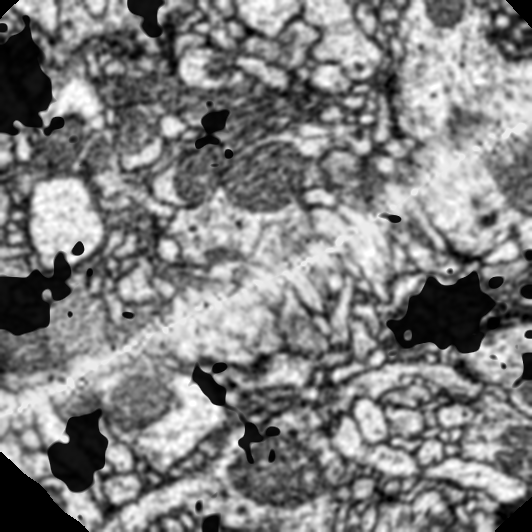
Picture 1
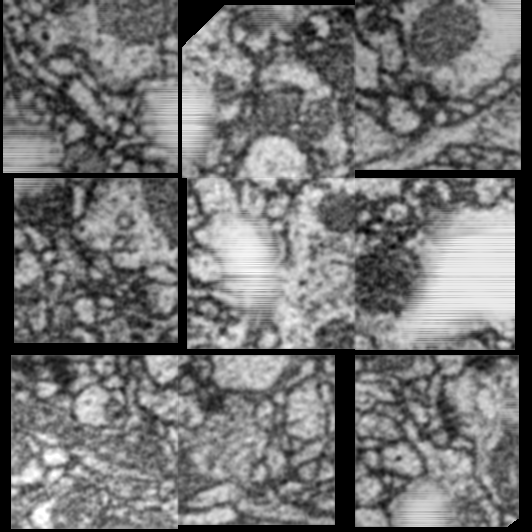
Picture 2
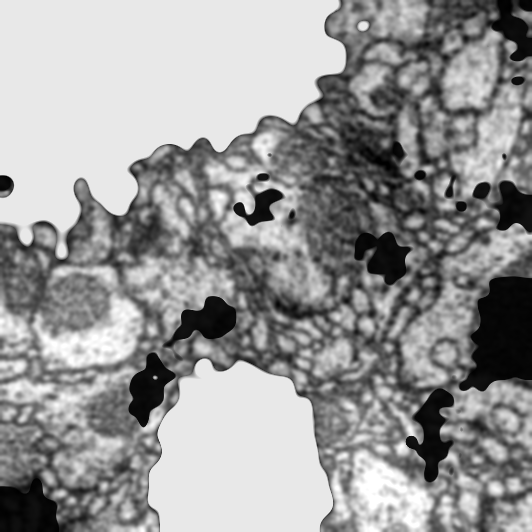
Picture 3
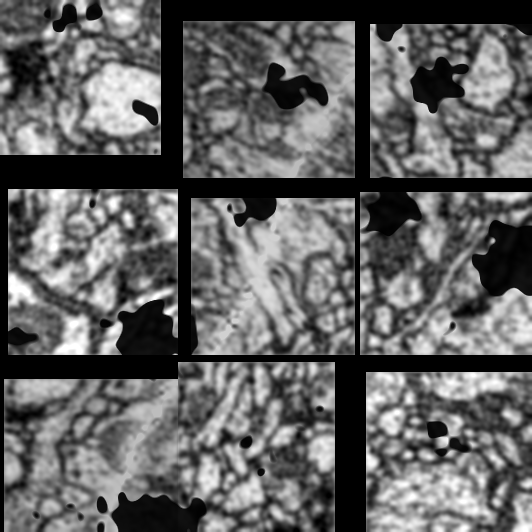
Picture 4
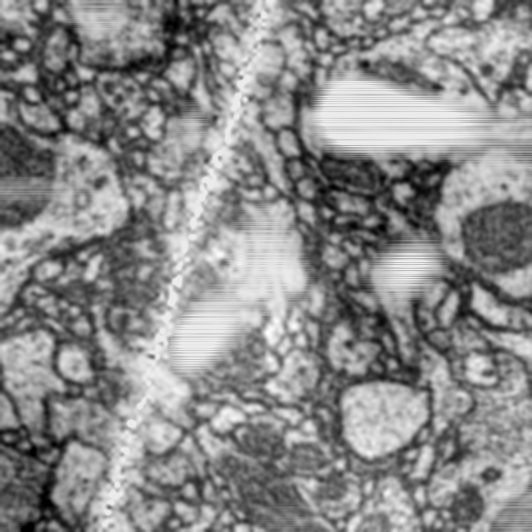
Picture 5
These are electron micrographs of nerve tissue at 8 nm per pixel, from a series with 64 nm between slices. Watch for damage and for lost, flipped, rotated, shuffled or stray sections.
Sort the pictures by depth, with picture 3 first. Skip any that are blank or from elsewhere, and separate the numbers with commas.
3, 1, 2, 5, 4

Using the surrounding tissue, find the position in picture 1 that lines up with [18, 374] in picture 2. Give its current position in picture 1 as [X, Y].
[126, 45]

